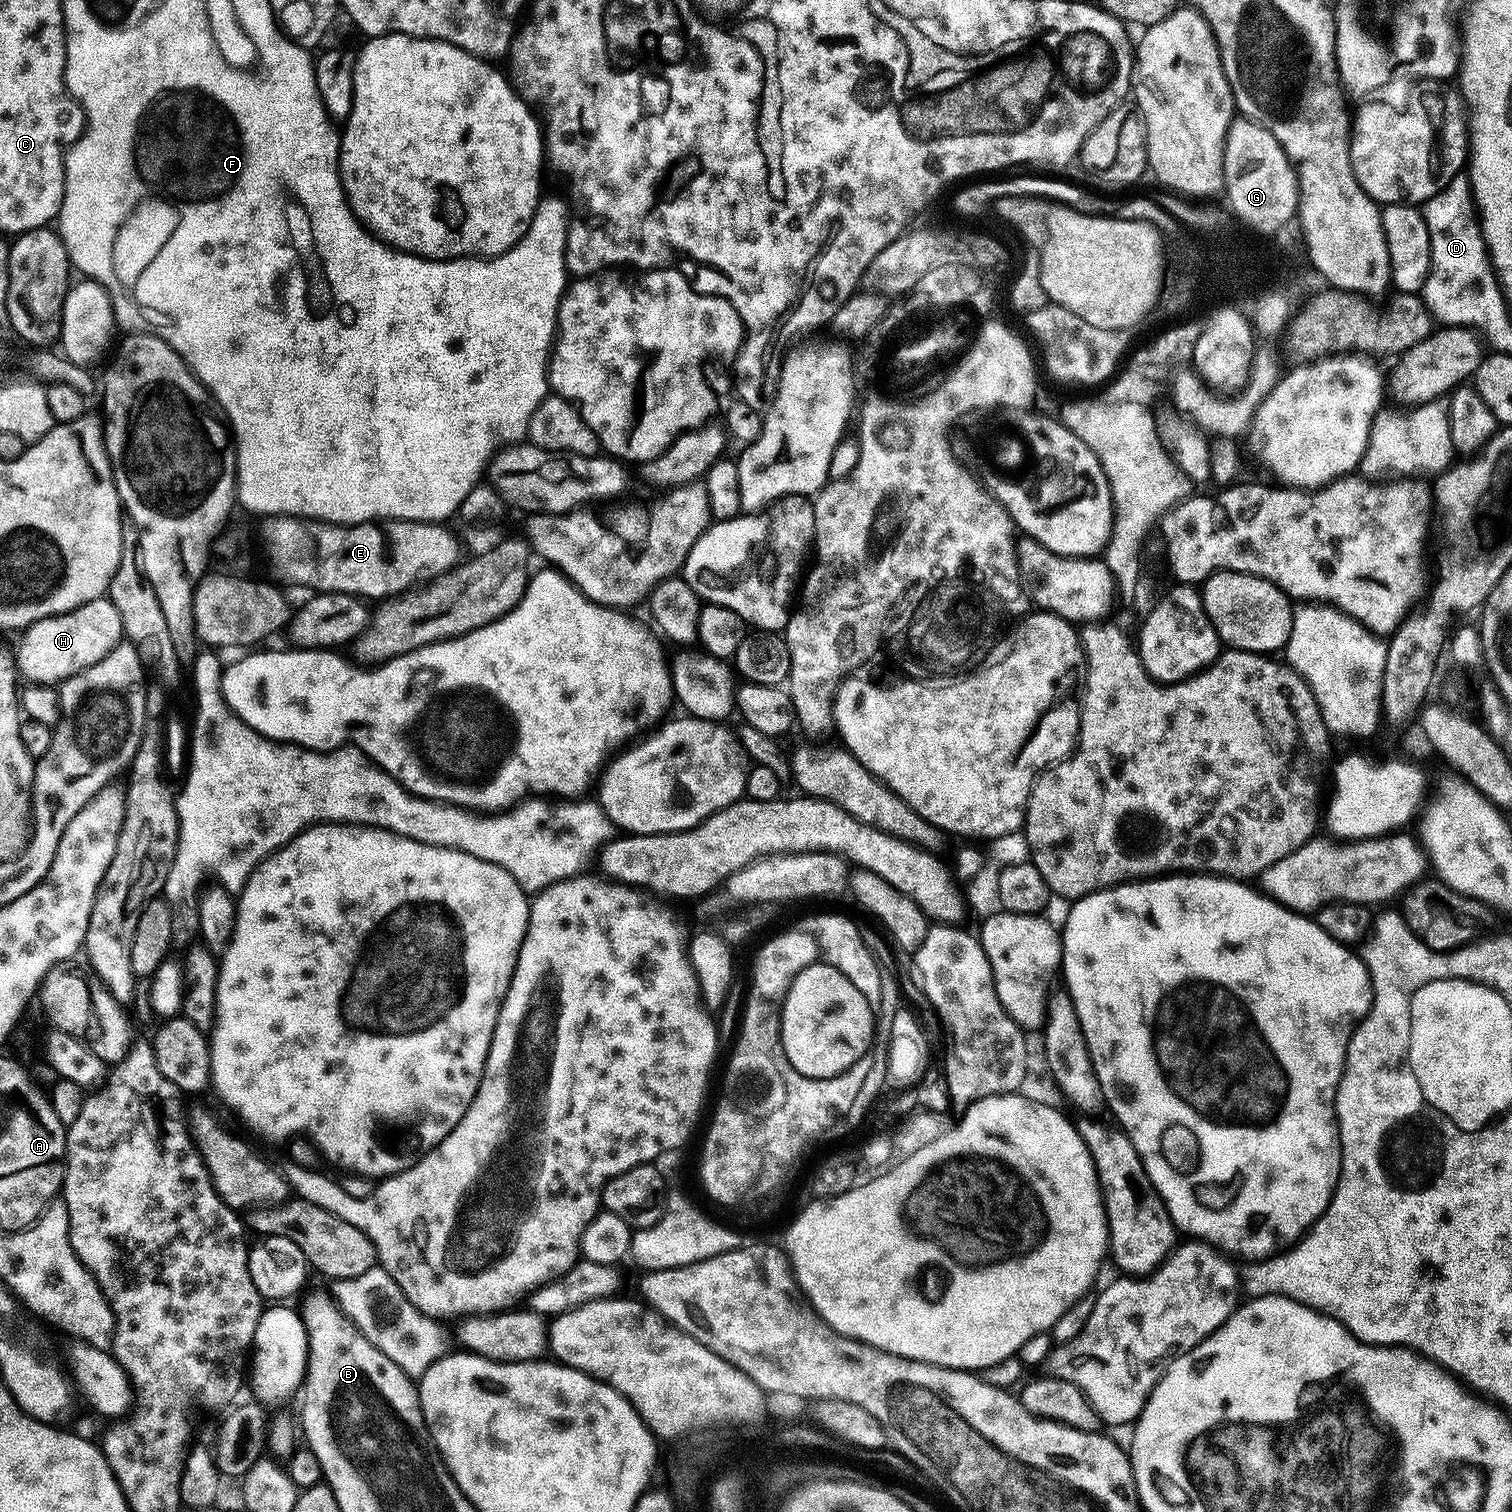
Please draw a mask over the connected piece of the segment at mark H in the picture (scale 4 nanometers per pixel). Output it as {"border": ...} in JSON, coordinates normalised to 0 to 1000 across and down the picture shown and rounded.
{"border":[[[71,396],[57,398],[49,405],[28,409],[15,416],[14,421],[13,430],[9,433],[13,446],[20,451],[34,453],[62,440],[83,423],[81,409]]]}

